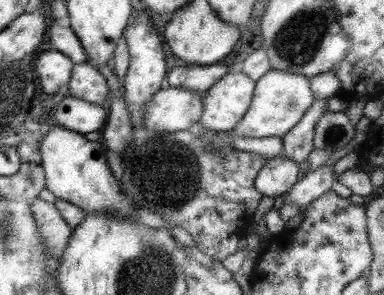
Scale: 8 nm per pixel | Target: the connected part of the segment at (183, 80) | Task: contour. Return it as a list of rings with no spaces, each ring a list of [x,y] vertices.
[[[218,64],[175,66],[166,73],[164,85],[204,94],[205,90],[208,90],[224,74],[226,74],[226,66],[218,66]]]

